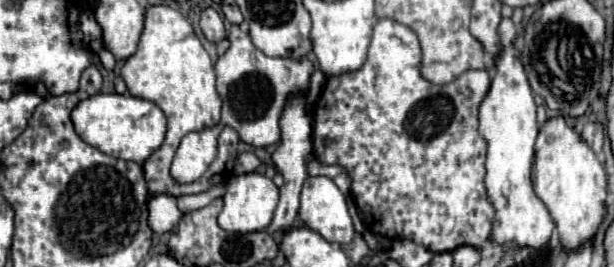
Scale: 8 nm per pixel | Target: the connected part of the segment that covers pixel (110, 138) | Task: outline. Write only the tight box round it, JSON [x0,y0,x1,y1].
[71,94,167,164]

